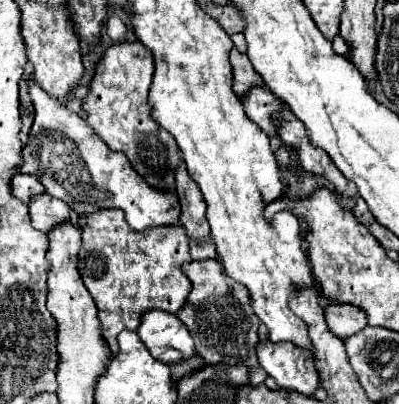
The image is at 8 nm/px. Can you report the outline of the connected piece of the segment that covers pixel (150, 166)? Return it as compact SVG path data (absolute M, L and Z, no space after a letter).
M122 41L122 43L114 43L110 45L102 59L96 65L96 73L88 85L88 95L82 99L82 107L88 113L86 121L94 127L94 131L106 141L106 145L112 151L120 151L124 153L130 161L132 167L148 181L148 185L168 191L174 189L174 169L180 161L180 151L174 149L176 141L156 125L156 121L150 117L150 105L148 105L148 89L152 83L152 73L154 73L154 59L150 49L146 49L142 43L138 41Z

